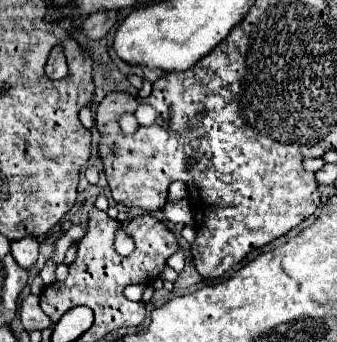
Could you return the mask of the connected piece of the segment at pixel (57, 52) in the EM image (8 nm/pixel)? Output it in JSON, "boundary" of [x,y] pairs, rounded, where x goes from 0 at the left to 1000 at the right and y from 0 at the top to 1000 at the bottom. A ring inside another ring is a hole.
{"boundary":[[[163,132],[151,143],[151,161],[145,161],[145,178],[134,190],[134,208],[151,231],[187,231],[199,219],[199,178],[193,178],[193,164],[181,132]]]}

